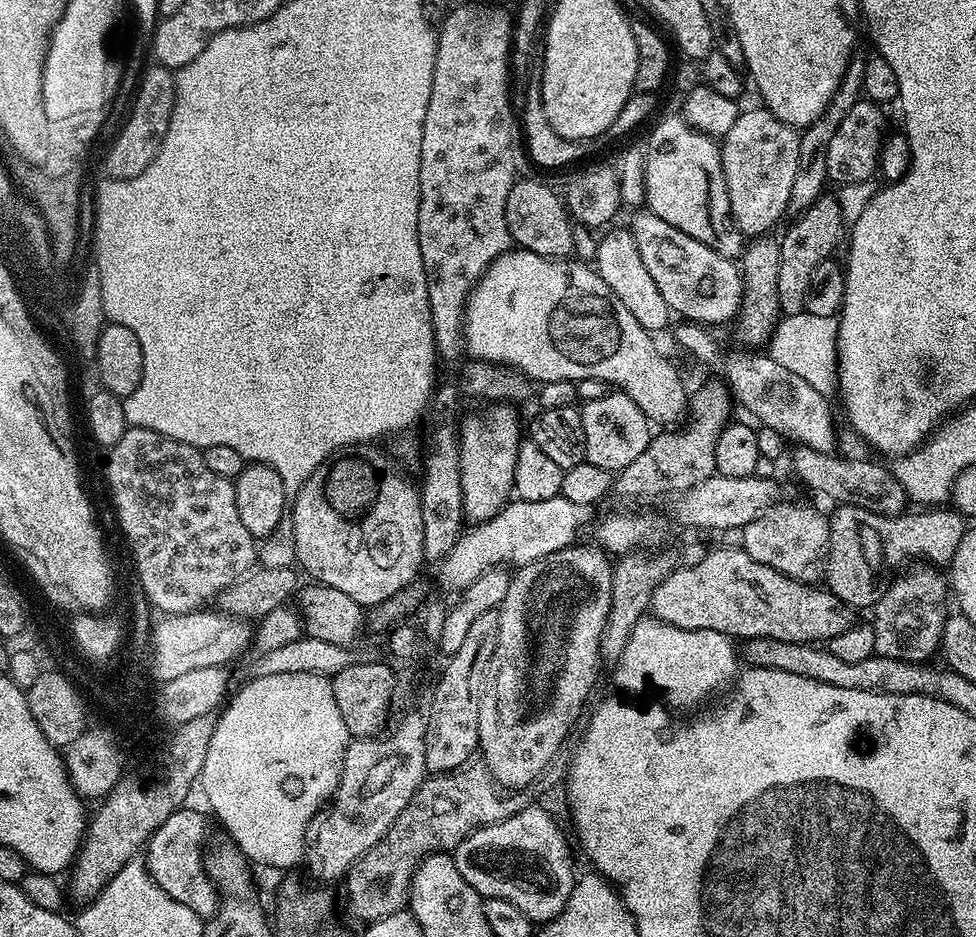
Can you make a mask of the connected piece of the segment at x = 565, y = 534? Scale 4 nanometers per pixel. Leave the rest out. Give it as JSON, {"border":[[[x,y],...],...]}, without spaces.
{"border":[[[562,495],[546,498],[546,502],[513,499],[494,518],[472,524],[460,533],[454,550],[439,561],[436,580],[446,591],[459,594],[486,570],[538,562],[538,558],[546,558],[546,554],[573,547],[577,543],[576,535],[588,523],[588,527],[593,523],[592,512],[593,505],[578,506],[578,502],[569,502]]]}

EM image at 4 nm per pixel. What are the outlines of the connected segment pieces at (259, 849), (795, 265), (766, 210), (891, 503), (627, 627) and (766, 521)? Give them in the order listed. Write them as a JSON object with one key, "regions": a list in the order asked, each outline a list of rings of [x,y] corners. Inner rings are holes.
{"regions":[[[[286,673],[273,674],[269,677],[249,679],[248,685],[233,698],[227,701],[228,709],[221,714],[220,720],[215,721],[210,746],[206,750],[206,762],[200,772],[199,787],[204,787],[204,796],[212,807],[214,815],[220,819],[220,824],[232,835],[231,843],[239,848],[243,856],[247,856],[253,865],[265,864],[268,868],[292,868],[303,861],[306,856],[306,837],[310,832],[310,825],[317,819],[322,805],[335,792],[340,775],[342,774],[342,758],[348,749],[349,735],[346,722],[342,722],[342,714],[338,710],[338,702],[334,702],[334,690],[331,679],[316,673]]],[[[825,194],[811,204],[804,212],[795,217],[784,236],[779,237],[780,257],[778,258],[778,302],[784,316],[798,314],[806,306],[806,294],[810,290],[810,278],[821,262],[833,259],[840,235],[845,235],[846,221],[840,201],[835,195]]],[[[763,106],[741,111],[740,117],[722,137],[720,153],[726,174],[730,210],[738,230],[755,238],[771,233],[772,227],[788,212],[794,174],[798,174],[800,132],[782,122]]],[[[793,447],[792,468],[796,476],[812,492],[829,496],[837,505],[849,504],[877,512],[883,516],[898,516],[909,507],[906,490],[892,473],[891,467],[875,464],[872,460],[843,460],[840,454],[818,452],[809,448]]],[[[637,550],[629,552],[627,556],[619,559],[612,569],[612,589],[610,590],[610,614],[606,618],[606,630],[600,643],[600,654],[605,661],[619,660],[622,650],[626,650],[626,642],[634,630],[634,626],[649,611],[652,595],[657,586],[677,567],[678,560],[668,552],[648,552],[652,550]]],[[[784,503],[773,504],[743,528],[743,550],[754,562],[762,562],[762,566],[770,566],[791,580],[815,585],[821,579],[822,561],[828,551],[828,520],[804,504]]]]}

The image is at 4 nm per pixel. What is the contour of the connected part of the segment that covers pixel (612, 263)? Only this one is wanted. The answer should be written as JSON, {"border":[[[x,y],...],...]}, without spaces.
{"border":[[[627,227],[615,228],[608,230],[613,232],[605,231],[605,236],[599,237],[594,259],[595,271],[599,272],[600,281],[610,286],[618,302],[622,302],[622,306],[626,306],[626,310],[630,310],[630,314],[638,318],[638,326],[650,333],[659,334],[667,326],[668,316],[670,317],[666,298],[658,294],[658,286],[654,278],[650,278],[646,265],[642,263],[642,254],[638,254],[638,242],[634,242],[631,231]]]}

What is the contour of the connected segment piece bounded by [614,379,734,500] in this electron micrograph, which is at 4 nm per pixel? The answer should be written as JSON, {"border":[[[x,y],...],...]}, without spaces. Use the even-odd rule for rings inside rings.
{"border":[[[719,379],[701,386],[691,393],[686,419],[675,430],[664,430],[653,435],[652,441],[615,477],[614,488],[632,500],[648,500],[651,496],[664,496],[667,492],[683,494],[706,478],[717,475],[714,446],[718,434],[733,419],[734,397],[727,385]],[[720,383],[720,384],[719,384]],[[677,431],[677,432],[676,432]]]}

